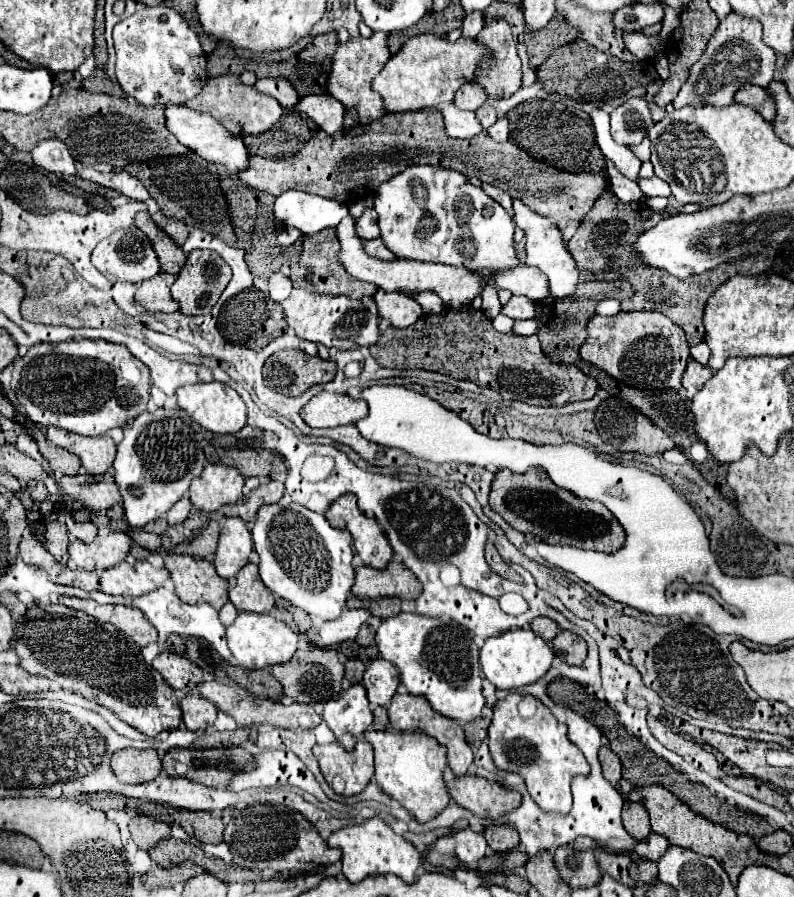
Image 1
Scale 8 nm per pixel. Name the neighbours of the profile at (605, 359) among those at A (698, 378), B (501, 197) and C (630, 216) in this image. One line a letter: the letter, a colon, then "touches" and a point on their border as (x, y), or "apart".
A: touches (683, 372)
B: apart
C: touches (667, 317)

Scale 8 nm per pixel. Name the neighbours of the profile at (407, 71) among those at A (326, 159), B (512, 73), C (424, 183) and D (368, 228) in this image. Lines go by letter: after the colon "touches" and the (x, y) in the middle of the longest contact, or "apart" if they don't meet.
A: touches (443, 120)
B: touches (481, 58)
C: apart
D: apart

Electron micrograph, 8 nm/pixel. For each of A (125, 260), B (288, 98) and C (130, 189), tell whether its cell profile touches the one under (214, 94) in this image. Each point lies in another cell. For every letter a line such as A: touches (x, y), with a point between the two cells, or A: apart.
A: apart
B: touches (270, 95)
C: apart

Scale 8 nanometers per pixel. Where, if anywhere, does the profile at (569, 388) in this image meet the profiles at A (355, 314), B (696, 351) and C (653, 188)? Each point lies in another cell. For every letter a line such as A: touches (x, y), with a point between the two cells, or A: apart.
A: touches (376, 341)
B: apart
C: apart

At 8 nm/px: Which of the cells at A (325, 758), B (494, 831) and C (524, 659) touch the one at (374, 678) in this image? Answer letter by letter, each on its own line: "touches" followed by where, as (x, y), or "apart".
A: apart
B: apart
C: apart

